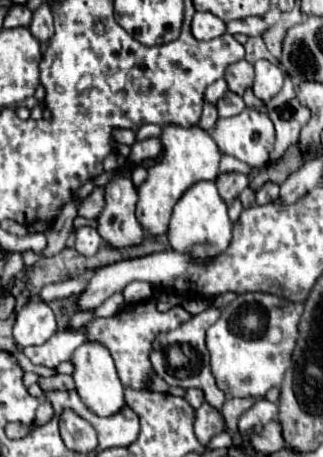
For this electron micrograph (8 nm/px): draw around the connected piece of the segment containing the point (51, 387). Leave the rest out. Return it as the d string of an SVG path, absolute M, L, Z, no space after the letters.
M52 375L48 379L38 379L38 385L42 387L44 393L70 391L70 389L74 389L74 379L72 379L72 375Z

